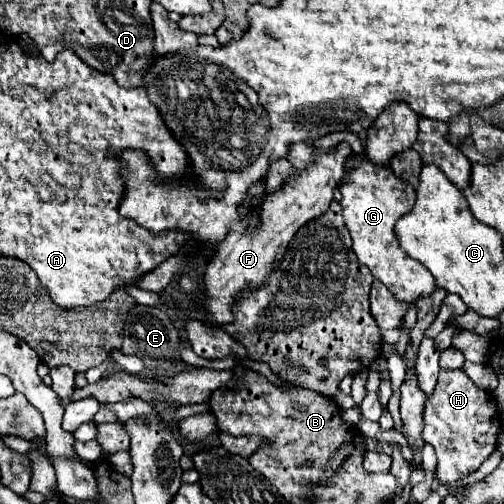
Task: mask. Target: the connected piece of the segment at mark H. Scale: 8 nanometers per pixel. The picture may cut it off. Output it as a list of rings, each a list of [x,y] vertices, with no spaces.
[[[461,368],[439,370],[435,392],[425,402],[425,428],[421,436],[437,452],[437,480],[441,486],[451,486],[451,482],[475,472],[493,454],[497,448],[497,434],[501,430],[501,420],[497,418],[497,404],[489,390],[475,386],[475,382]]]

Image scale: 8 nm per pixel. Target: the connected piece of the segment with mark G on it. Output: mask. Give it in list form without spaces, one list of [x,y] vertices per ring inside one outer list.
[[[351,154],[349,158],[353,158],[353,166],[345,168],[339,192],[343,194],[343,220],[347,230],[351,232],[353,252],[357,254],[357,260],[365,264],[371,274],[395,294],[397,300],[415,302],[419,296],[431,294],[435,290],[431,272],[421,262],[415,262],[411,256],[403,254],[393,230],[397,218],[411,210],[415,202],[413,186],[397,178],[391,166],[377,166],[365,154]]]

